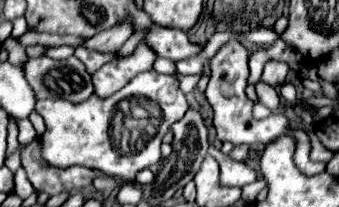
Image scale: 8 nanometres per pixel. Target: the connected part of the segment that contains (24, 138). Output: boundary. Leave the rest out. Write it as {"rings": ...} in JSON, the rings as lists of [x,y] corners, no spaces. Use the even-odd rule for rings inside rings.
{"rings":[[[20,119],[18,129],[20,129],[20,135],[18,135],[20,145],[30,145],[36,139],[36,131],[34,131],[34,127],[32,127],[32,123],[28,119]]]}

